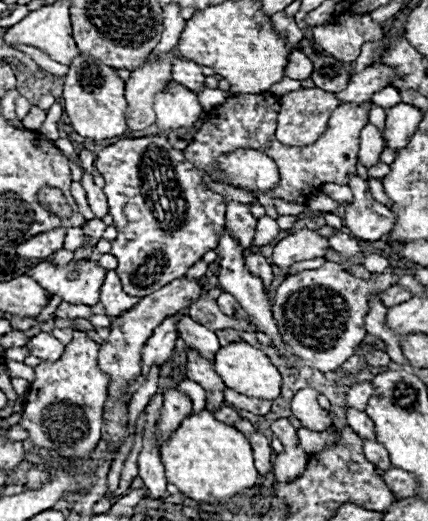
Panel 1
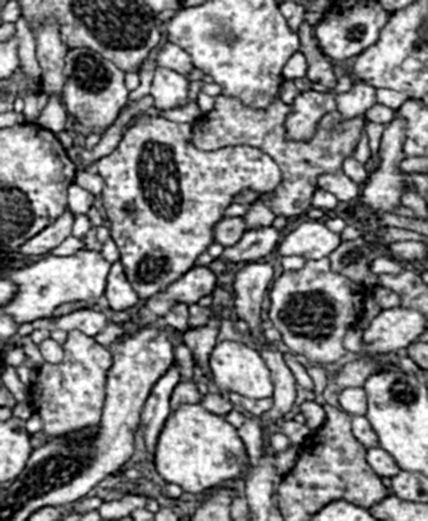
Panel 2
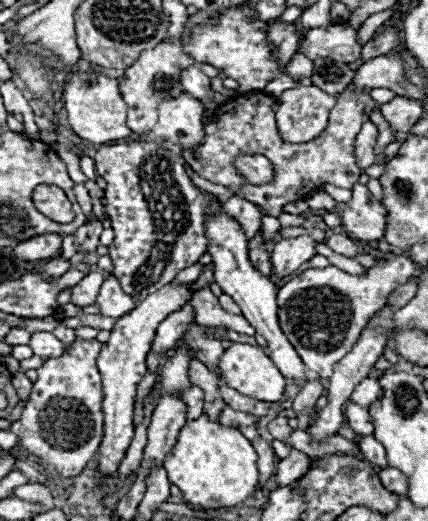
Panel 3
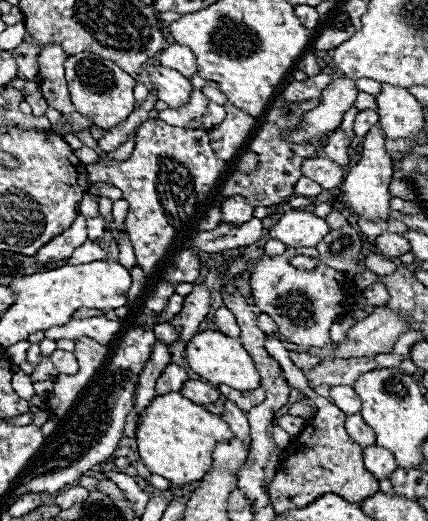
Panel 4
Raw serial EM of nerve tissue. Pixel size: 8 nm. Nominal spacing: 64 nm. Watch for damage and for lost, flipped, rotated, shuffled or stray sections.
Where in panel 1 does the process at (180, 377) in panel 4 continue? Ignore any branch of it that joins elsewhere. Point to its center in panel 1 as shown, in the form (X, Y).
(177, 406)

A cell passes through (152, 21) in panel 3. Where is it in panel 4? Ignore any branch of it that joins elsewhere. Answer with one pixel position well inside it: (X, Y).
(68, 0)

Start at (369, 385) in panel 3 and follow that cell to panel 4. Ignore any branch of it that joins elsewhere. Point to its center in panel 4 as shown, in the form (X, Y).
(345, 397)

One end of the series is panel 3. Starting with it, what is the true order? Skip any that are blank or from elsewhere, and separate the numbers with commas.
3, 1, 2, 4

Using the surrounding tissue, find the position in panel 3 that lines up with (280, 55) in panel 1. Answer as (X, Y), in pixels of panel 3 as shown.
(280, 55)

